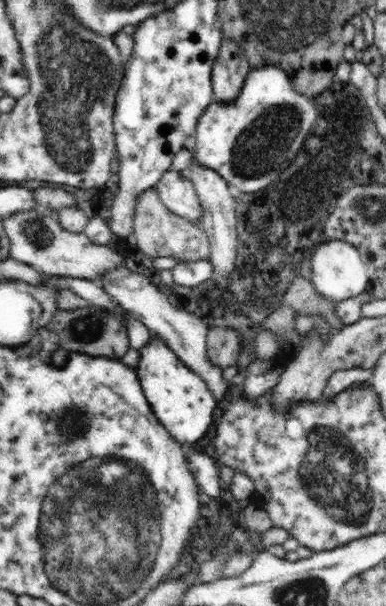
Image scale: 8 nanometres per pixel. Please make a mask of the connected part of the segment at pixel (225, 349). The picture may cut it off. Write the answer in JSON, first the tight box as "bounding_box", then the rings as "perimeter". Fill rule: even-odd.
{"bounding_box":[207,327,243,370],"perimeter":[[[215,327],[208,329],[207,358],[209,362],[225,370],[237,364],[243,349],[243,339],[233,329]]]}

